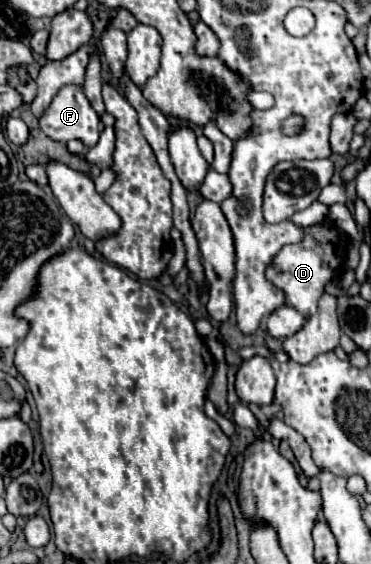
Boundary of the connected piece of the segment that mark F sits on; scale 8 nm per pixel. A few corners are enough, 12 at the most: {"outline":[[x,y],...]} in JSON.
{"outline":[[64,85],[40,117],[56,141],[98,141],[100,117],[80,85]]}

